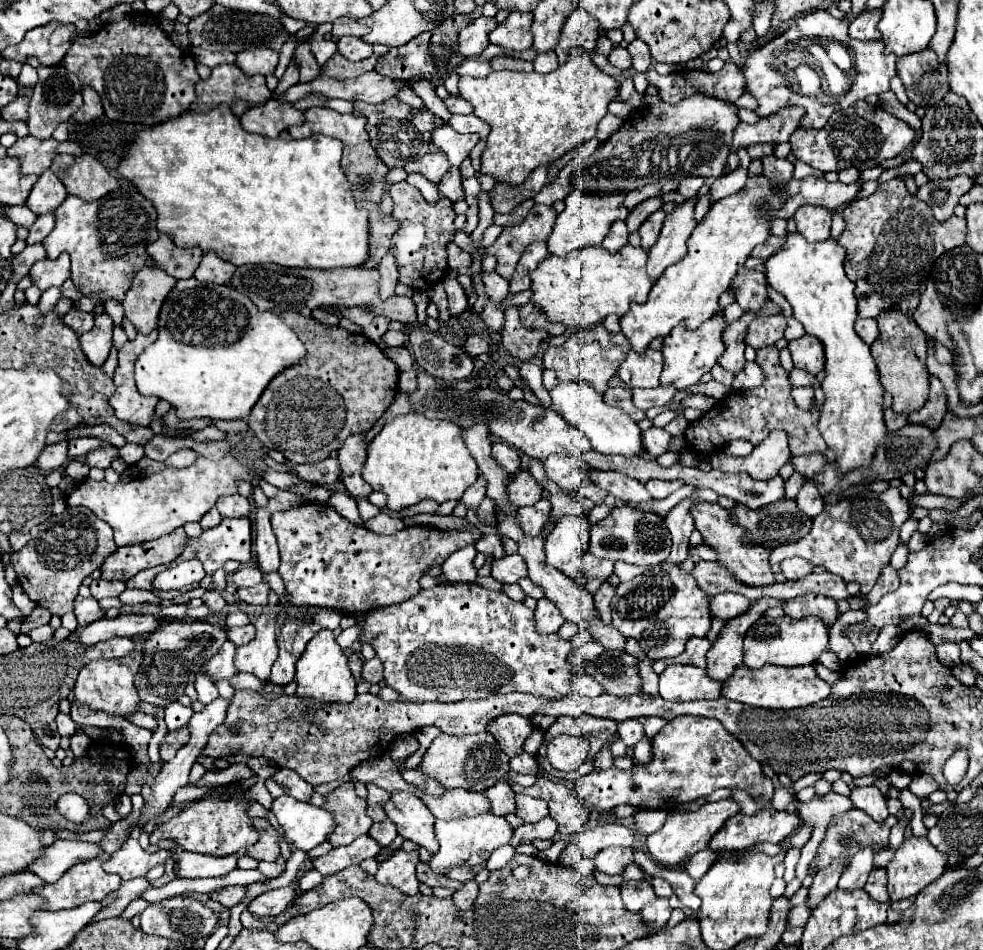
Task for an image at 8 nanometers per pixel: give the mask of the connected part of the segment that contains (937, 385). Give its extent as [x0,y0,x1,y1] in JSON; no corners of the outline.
[909,375,947,429]

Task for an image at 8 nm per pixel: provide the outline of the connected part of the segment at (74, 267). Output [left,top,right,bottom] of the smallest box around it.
[43,195,159,299]

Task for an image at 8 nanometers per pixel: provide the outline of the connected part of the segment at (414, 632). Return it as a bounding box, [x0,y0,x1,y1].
[363,583,575,703]

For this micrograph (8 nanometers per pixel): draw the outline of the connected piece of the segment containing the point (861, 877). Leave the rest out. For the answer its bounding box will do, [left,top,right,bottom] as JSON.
[839,847,873,889]

